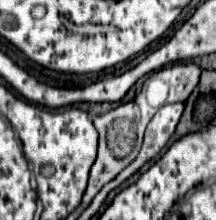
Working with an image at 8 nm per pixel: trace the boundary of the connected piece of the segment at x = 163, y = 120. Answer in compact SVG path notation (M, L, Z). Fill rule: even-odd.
M171 103L163 105L155 117L151 119L151 123L147 125L147 131L145 131L145 139L143 139L143 147L137 155L137 159L119 173L117 179L113 179L111 183L107 183L99 195L107 195L111 189L119 187L125 179L129 179L135 171L139 171L147 161L151 161L155 155L161 153L161 149L167 145L167 141L171 139L177 123L179 123L179 117L183 113L185 108L184 103Z

